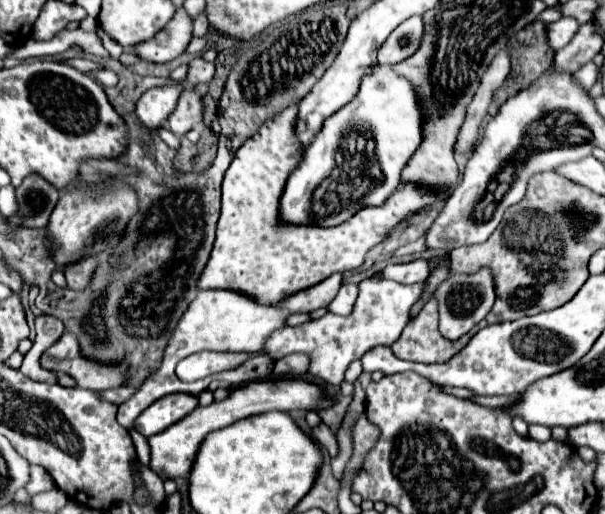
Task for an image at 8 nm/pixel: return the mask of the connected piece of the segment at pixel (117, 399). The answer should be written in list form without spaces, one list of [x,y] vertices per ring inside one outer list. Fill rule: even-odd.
[[[122,386],[122,388],[110,388],[110,390],[104,390],[102,396],[104,396],[104,400],[108,400],[108,402],[120,406],[120,404],[126,402],[134,392],[138,392],[138,386],[136,386],[136,388],[134,388],[134,386]]]

